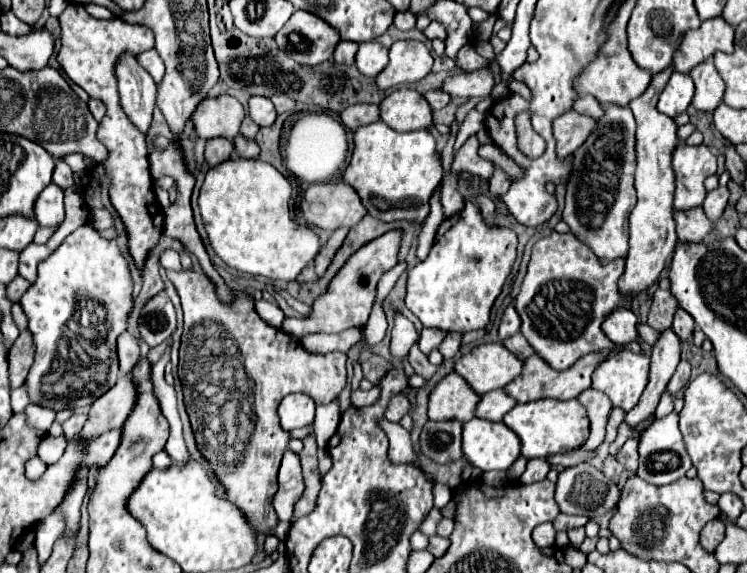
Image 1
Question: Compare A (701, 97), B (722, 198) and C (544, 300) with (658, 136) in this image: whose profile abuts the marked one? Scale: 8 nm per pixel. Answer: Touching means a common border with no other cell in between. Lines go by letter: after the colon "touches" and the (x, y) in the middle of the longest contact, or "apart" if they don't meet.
A: apart
B: apart
C: touches (618, 279)

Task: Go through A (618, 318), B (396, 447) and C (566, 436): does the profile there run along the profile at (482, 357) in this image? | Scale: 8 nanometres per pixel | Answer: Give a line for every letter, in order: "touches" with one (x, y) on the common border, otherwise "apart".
A: apart
B: apart
C: apart

